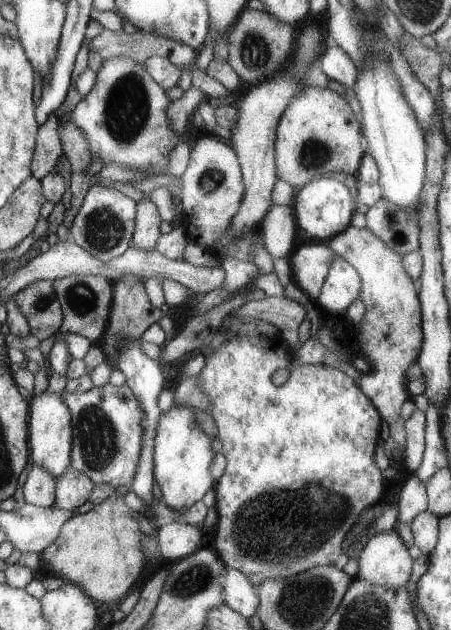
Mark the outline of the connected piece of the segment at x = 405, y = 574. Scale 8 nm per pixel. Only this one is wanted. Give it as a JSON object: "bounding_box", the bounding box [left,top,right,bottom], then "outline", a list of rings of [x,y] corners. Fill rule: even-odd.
{"bounding_box":[357,530,414,589],"outline":[[[397,530],[372,535],[357,560],[357,578],[395,589],[406,585],[414,562]]]}

